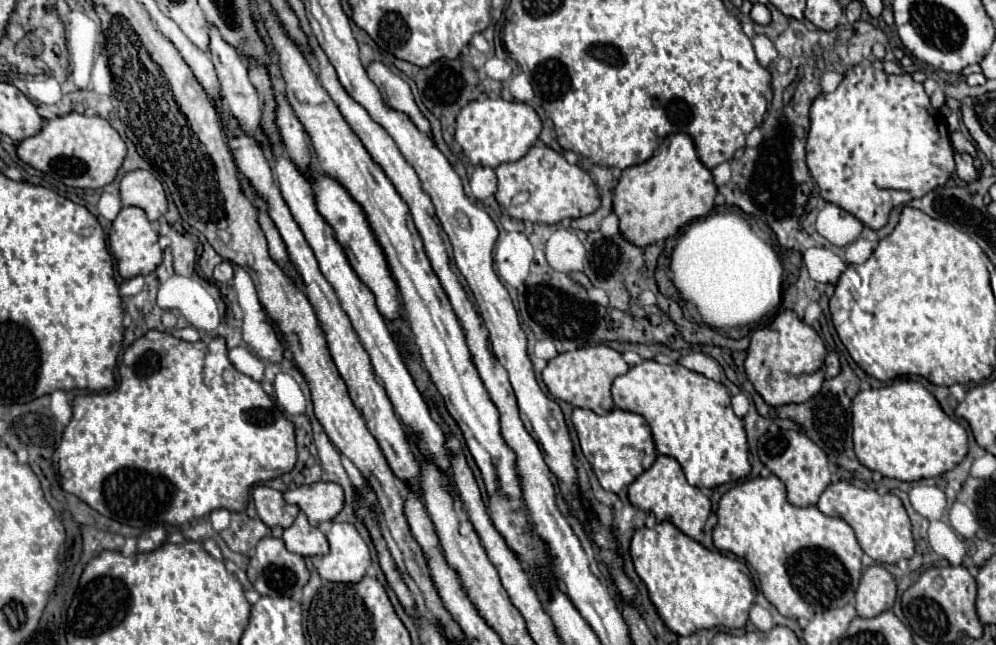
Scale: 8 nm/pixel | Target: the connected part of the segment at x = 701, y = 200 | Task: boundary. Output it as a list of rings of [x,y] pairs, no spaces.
[[[676,132],[662,140],[650,160],[622,170],[612,202],[622,236],[630,244],[644,248],[678,234],[690,220],[706,216],[714,208],[714,196],[716,186],[712,172],[698,160],[692,138],[684,132]]]

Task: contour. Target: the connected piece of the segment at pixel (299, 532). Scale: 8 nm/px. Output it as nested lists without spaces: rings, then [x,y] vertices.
[[[302,512],[296,516],[294,524],[284,530],[282,540],[290,552],[300,556],[316,556],[328,552],[326,536],[318,528],[310,526]]]

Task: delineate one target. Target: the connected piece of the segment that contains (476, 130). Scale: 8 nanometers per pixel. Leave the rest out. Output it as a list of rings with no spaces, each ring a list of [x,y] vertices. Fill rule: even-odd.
[[[479,97],[460,110],[454,140],[462,146],[472,166],[496,168],[498,164],[520,160],[536,142],[540,130],[542,122],[532,106],[524,102],[506,102],[502,98]]]

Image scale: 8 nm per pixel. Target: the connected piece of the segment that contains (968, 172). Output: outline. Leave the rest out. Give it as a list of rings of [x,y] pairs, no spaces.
[[[954,154],[954,160],[956,160],[956,174],[964,180],[964,182],[974,182],[978,178],[978,172],[972,164],[972,158],[968,154]]]

